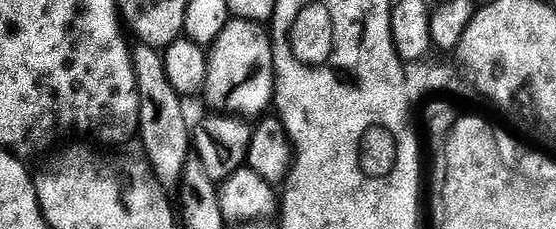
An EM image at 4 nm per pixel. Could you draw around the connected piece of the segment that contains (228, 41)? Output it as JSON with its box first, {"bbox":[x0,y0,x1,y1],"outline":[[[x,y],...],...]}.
{"bbox":[202,19,275,119],"outline":[[[232,19],[227,22],[227,29],[221,31],[214,45],[210,46],[207,54],[207,78],[203,84],[202,96],[207,97],[208,107],[215,109],[211,111],[216,114],[238,115],[243,119],[255,116],[258,118],[272,108],[275,96],[275,51],[272,34],[263,29],[266,28],[257,21]]]}

